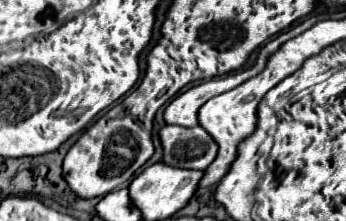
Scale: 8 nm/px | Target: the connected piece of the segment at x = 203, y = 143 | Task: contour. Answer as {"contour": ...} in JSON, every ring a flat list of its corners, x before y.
{"contour":[[165,125,159,131,161,145,165,145,165,157,163,161,171,167,181,167,181,169,199,169,205,171,213,159,217,157,217,143,211,139,211,135,203,127,179,127,179,125]]}

